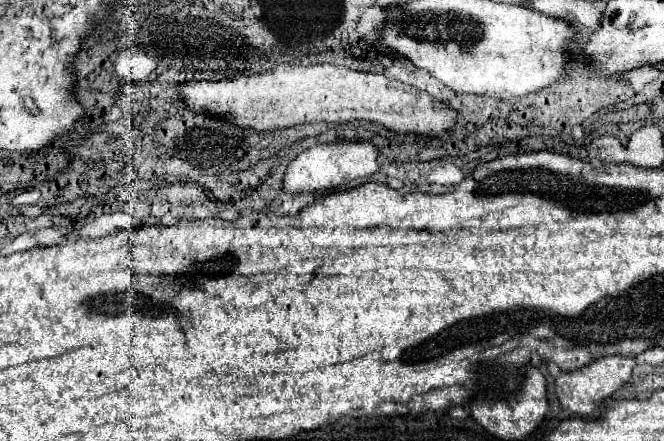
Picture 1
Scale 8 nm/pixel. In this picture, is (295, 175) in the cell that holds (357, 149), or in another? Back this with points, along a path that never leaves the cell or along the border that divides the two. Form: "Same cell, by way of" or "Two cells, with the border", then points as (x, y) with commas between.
Same cell, by way of (351, 149), (314, 182)

